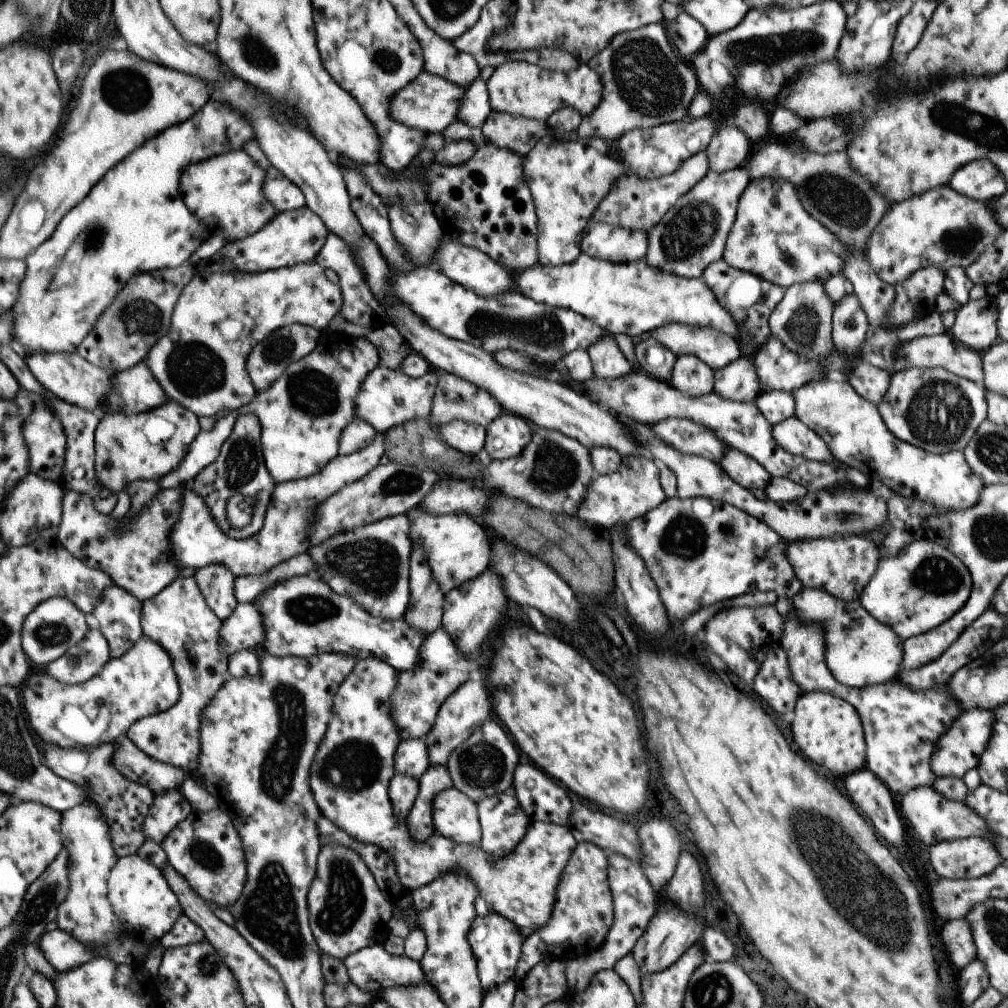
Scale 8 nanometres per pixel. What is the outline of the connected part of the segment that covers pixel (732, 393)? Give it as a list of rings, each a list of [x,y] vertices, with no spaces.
[[[740,355],[739,358],[727,364],[723,369],[715,370],[713,377],[712,392],[723,399],[736,402],[752,402],[761,392],[752,358],[745,355]]]

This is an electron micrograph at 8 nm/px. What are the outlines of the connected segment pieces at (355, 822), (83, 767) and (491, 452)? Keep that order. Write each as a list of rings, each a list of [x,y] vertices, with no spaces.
[[[357,659],[349,675],[339,684],[332,699],[330,723],[327,724],[309,770],[309,787],[320,816],[327,818],[359,843],[375,846],[385,852],[395,865],[399,883],[410,892],[445,874],[461,872],[473,884],[478,897],[490,907],[490,911],[513,922],[518,928],[538,930],[549,921],[559,876],[577,844],[576,841],[566,826],[544,821],[529,822],[525,835],[514,850],[497,859],[489,859],[478,845],[455,843],[437,832],[433,832],[425,841],[415,841],[407,831],[405,820],[398,818],[388,798],[388,783],[395,774],[395,750],[401,742],[397,726],[390,716],[389,703],[397,680],[398,672],[386,663]]]
[[[44,742],[43,764],[58,778],[84,788],[85,802],[98,807],[104,817],[116,857],[125,857],[136,854],[143,844],[141,826],[152,804],[153,793],[146,785],[126,780],[112,766],[114,744],[104,743],[91,749],[61,749]]]
[[[502,412],[485,430],[484,449],[491,461],[519,455],[529,443],[532,425],[517,415]]]

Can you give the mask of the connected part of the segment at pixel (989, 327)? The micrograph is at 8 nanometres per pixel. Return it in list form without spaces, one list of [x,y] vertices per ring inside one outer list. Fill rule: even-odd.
[[[985,295],[979,300],[969,299],[955,313],[949,334],[970,350],[981,354],[998,339],[996,332],[996,298]]]

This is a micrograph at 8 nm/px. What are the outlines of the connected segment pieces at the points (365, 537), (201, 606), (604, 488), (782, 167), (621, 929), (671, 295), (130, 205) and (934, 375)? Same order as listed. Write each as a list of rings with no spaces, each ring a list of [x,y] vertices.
[[[405,514],[383,518],[333,536],[318,546],[309,547],[307,554],[315,562],[315,575],[320,577],[333,592],[347,594],[369,614],[393,622],[395,619],[400,619],[409,607],[408,563],[411,548],[410,521]]]
[[[191,576],[175,578],[156,596],[142,602],[142,634],[166,651],[180,689],[178,700],[168,710],[141,718],[127,730],[126,738],[148,758],[181,769],[197,764],[200,715],[229,678],[228,656],[222,653],[218,640],[221,626],[222,621],[205,605]]]
[[[639,455],[621,457],[617,469],[610,474],[595,475],[588,483],[584,498],[579,504],[575,516],[580,522],[599,524],[605,532],[612,527],[625,525],[635,518],[644,516],[649,510],[656,508],[665,499],[658,480],[658,471],[651,458]]]
[[[762,142],[759,148],[752,149],[744,163],[748,171],[750,180],[764,178],[765,175],[779,178],[789,182],[794,187],[795,195],[798,196],[799,203],[802,204],[803,210],[807,212],[809,217],[819,222],[821,227],[824,227],[834,238],[837,238],[841,246],[841,252],[845,252],[844,257],[841,257],[840,271],[842,276],[845,276],[852,285],[852,294],[857,298],[859,307],[863,310],[868,321],[868,328],[864,337],[864,342],[860,346],[860,360],[875,366],[875,368],[885,371],[891,371],[896,351],[907,342],[920,337],[929,337],[947,332],[941,323],[940,316],[937,313],[931,313],[927,317],[917,317],[906,326],[889,329],[886,326],[886,314],[894,300],[893,285],[882,282],[875,272],[870,268],[868,259],[864,257],[864,247],[866,241],[879,223],[879,220],[885,214],[886,209],[890,206],[890,202],[880,196],[871,184],[857,170],[850,166],[850,161],[847,156],[847,150],[836,151],[827,155],[819,155],[809,153],[808,151],[793,151],[785,146],[783,142],[775,144],[775,142]]]
[[[613,854],[606,860],[606,878],[609,886],[609,891],[612,897],[613,904],[613,919],[611,927],[604,937],[604,942],[601,943],[599,949],[595,953],[587,954],[580,958],[574,958],[571,960],[564,961],[563,973],[566,981],[566,985],[576,990],[584,990],[591,981],[591,978],[601,970],[612,970],[615,962],[630,954],[632,949],[635,947],[637,938],[643,934],[646,930],[647,924],[656,912],[656,908],[660,903],[660,895],[654,892],[654,888],[647,881],[647,878],[642,874],[642,869],[639,864],[629,861],[626,857],[620,856],[619,854]]]
[[[585,254],[571,263],[562,266],[542,266],[537,264],[531,269],[512,274],[515,282],[515,289],[521,292],[526,298],[535,303],[548,305],[553,308],[571,310],[585,319],[591,320],[599,326],[603,332],[613,337],[616,334],[625,334],[629,337],[640,336],[649,333],[659,326],[678,323],[693,327],[706,327],[724,333],[735,341],[739,348],[750,347],[740,340],[740,326],[713,297],[701,278],[687,279],[675,277],[662,271],[651,269],[644,260],[629,263],[609,263],[602,259],[590,258]]]
[[[207,102],[197,114],[193,114],[193,118],[177,124],[177,126],[171,126],[167,130],[163,130],[159,136],[147,140],[143,146],[139,146],[137,150],[133,150],[133,154],[129,154],[127,158],[123,158],[113,170],[109,170],[91,190],[89,194],[81,200],[76,206],[73,206],[69,210],[59,223],[55,226],[53,233],[42,243],[37,246],[25,259],[25,271],[23,279],[21,280],[18,296],[13,307],[10,309],[11,335],[12,343],[20,354],[25,353],[66,353],[72,354],[75,348],[81,343],[81,340],[91,331],[96,319],[101,315],[101,312],[109,306],[112,299],[115,298],[116,293],[129,281],[129,278],[134,277],[133,274],[137,272],[151,272],[151,270],[159,270],[159,268],[177,268],[179,264],[184,264],[185,260],[188,260],[195,250],[204,242],[209,236],[206,228],[197,221],[194,215],[187,210],[185,204],[178,194],[179,174],[184,170],[185,166],[201,161],[202,159],[210,158],[222,153],[227,153],[227,150],[240,150],[242,149],[243,142],[254,139],[250,123],[243,120],[242,117],[237,116],[234,111],[227,110],[215,102]]]
[[[905,367],[892,372],[889,387],[876,405],[879,417],[884,426],[897,438],[906,444],[925,450],[929,453],[942,454],[948,451],[963,451],[969,438],[986,420],[986,396],[984,388],[969,380],[954,376],[942,367],[919,369]]]

